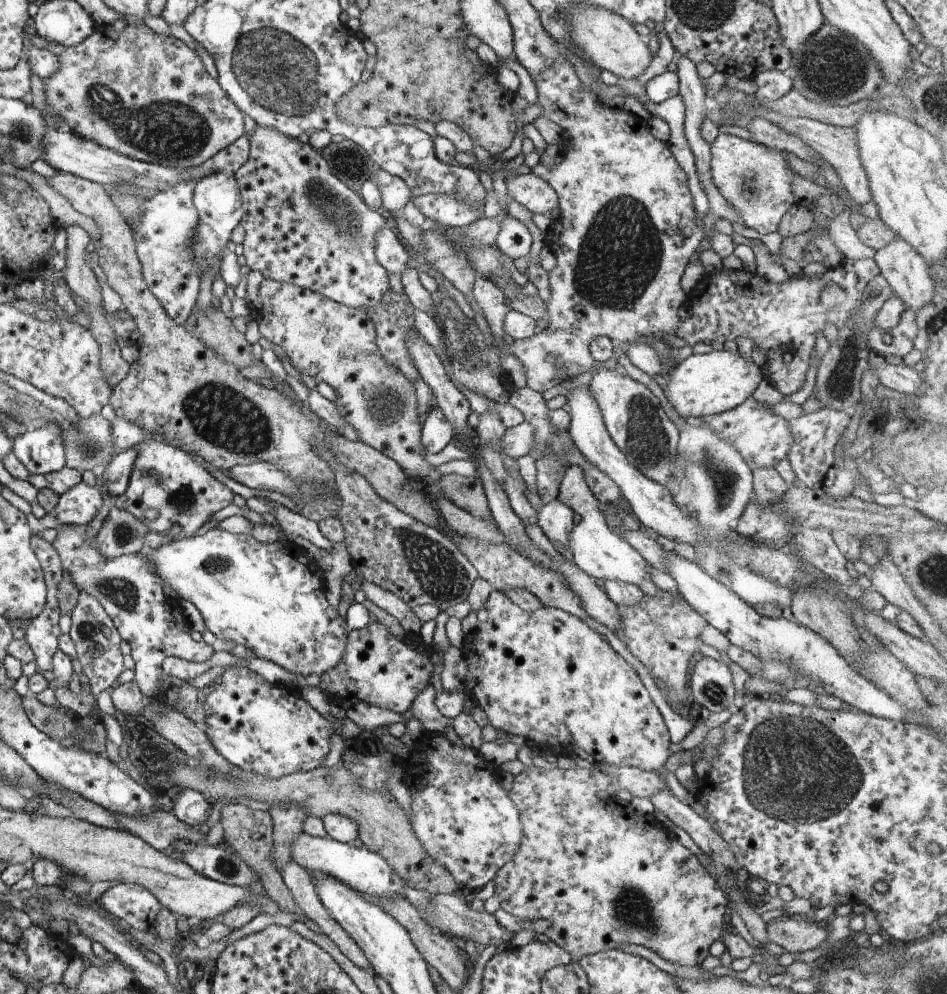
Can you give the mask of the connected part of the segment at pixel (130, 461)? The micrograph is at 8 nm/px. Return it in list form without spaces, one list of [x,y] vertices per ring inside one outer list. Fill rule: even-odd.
[[[135,447],[127,452],[117,454],[106,466],[102,477],[98,479],[98,487],[101,490],[108,490],[112,497],[124,494],[128,489],[136,456],[138,456],[138,450]]]

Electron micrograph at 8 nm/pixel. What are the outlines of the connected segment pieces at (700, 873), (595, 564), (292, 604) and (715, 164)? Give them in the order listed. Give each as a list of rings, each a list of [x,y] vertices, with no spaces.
[[[524,766],[523,771],[518,776],[514,776],[508,797],[518,810],[523,836],[518,852],[514,854],[514,858],[508,864],[504,864],[504,867],[500,868],[494,880],[496,884],[494,895],[499,897],[501,908],[512,914],[519,922],[526,922],[526,920],[528,922],[530,920],[549,920],[552,922],[542,938],[558,944],[560,948],[572,954],[573,960],[585,955],[617,949],[621,945],[636,944],[652,950],[660,958],[670,963],[685,966],[687,970],[700,966],[705,958],[709,956],[711,944],[721,939],[722,928],[724,928],[724,915],[728,908],[725,892],[720,888],[717,881],[712,878],[708,870],[702,867],[698,858],[685,848],[681,841],[673,836],[669,830],[657,824],[653,820],[653,815],[638,816],[625,803],[612,799],[600,800],[596,796],[594,788],[596,788],[596,782],[590,776],[590,772],[579,767],[570,768],[570,770],[560,770],[558,767],[554,768],[554,770],[548,770],[547,768]]]
[[[569,465],[565,469],[565,476],[560,485],[558,496],[560,502],[572,508],[582,517],[581,521],[572,528],[570,538],[568,538],[568,549],[573,554],[574,563],[576,563],[577,568],[594,579],[618,580],[626,582],[626,584],[636,584],[639,587],[642,582],[651,580],[650,572],[648,572],[650,565],[630,546],[630,542],[610,529],[602,510],[599,508],[598,500],[586,483],[583,472],[580,467]]]
[[[216,527],[213,530],[208,530],[208,532],[202,536],[186,537],[183,540],[176,540],[176,542],[171,542],[158,548],[145,547],[142,552],[144,556],[150,560],[152,568],[154,568],[156,574],[160,576],[160,580],[169,584],[169,586],[177,592],[178,599],[183,599],[194,604],[200,611],[200,614],[202,614],[202,618],[204,618],[206,629],[217,638],[230,640],[230,642],[235,642],[237,645],[241,644],[246,648],[250,648],[260,659],[272,661],[284,669],[292,673],[299,673],[300,675],[312,675],[315,673],[316,676],[321,676],[323,678],[332,668],[335,668],[342,662],[342,658],[344,658],[346,636],[342,636],[342,640],[340,640],[340,638],[334,637],[332,635],[332,630],[330,630],[330,624],[338,620],[339,614],[337,610],[329,606],[328,600],[326,599],[324,571],[320,570],[315,564],[315,561],[306,555],[299,546],[294,545],[292,542],[277,541],[274,544],[267,544],[258,542],[252,535],[230,534],[230,532],[220,530],[219,527]]]
[[[719,136],[710,145],[710,174],[720,196],[740,214],[746,227],[766,236],[777,232],[790,206],[794,204],[792,183],[795,175],[787,160],[788,152],[770,150],[738,136]]]

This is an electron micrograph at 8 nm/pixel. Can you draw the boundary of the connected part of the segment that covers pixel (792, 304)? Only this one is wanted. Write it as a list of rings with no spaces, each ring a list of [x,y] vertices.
[[[873,259],[846,260],[837,268],[827,269],[820,279],[807,276],[788,277],[786,282],[772,283],[750,270],[721,270],[706,273],[696,288],[686,294],[684,304],[691,311],[688,319],[680,320],[676,336],[693,347],[700,342],[715,340],[724,344],[728,340],[748,338],[766,354],[764,367],[769,370],[765,378],[782,395],[798,392],[806,384],[806,373],[811,364],[811,352],[816,346],[818,333],[822,333],[826,320],[816,312],[820,305],[818,294],[828,284],[840,286],[847,296],[862,296],[872,278],[880,275]]]

